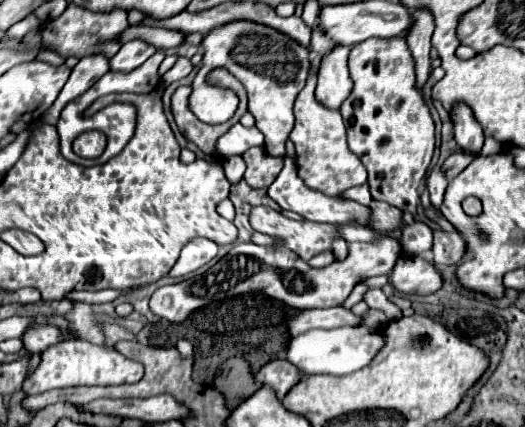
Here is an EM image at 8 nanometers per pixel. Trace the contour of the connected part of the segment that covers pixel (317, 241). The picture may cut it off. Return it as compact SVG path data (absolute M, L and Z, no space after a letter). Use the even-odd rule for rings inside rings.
M255 206L249 214L249 222L257 232L283 238L287 248L305 262L325 250L331 250L331 244L341 236L335 224L291 220L269 206Z

